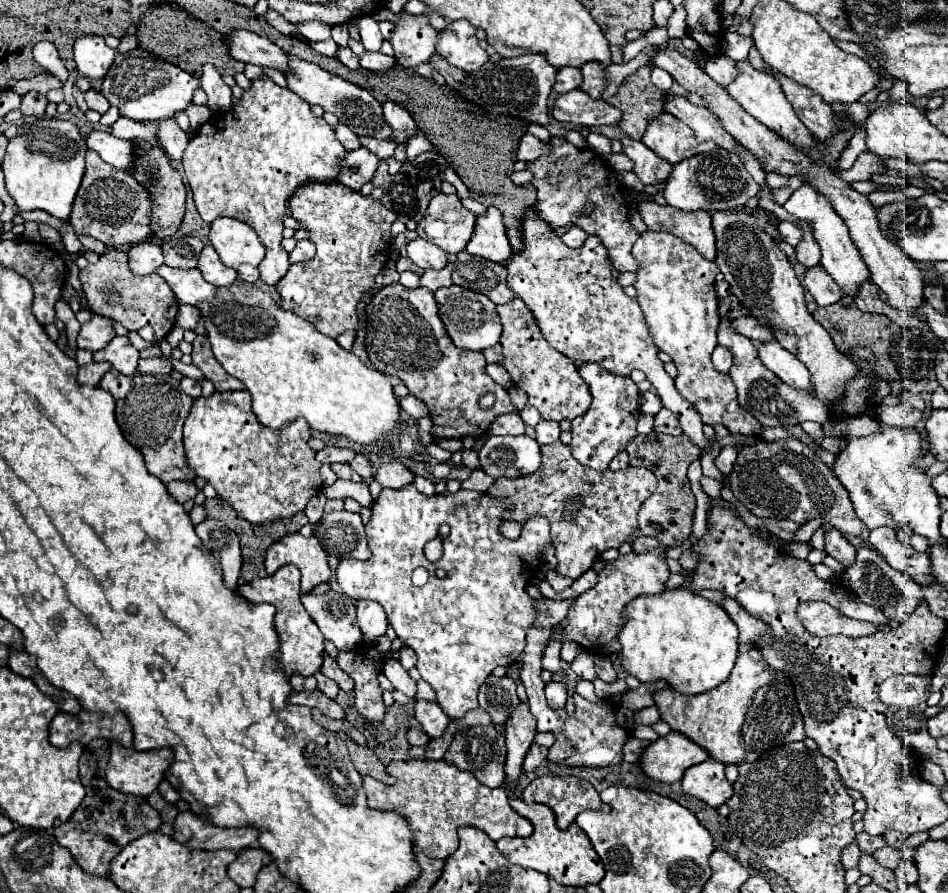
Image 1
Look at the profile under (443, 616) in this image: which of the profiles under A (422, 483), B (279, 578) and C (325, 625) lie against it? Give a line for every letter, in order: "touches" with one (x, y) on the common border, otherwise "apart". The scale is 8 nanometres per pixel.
A: touches (422, 492)
B: apart
C: touches (349, 596)

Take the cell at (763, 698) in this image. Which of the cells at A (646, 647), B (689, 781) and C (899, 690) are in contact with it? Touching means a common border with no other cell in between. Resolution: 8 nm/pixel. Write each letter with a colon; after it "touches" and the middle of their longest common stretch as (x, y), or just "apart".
A: touches (710, 688)
B: touches (718, 760)
C: apart

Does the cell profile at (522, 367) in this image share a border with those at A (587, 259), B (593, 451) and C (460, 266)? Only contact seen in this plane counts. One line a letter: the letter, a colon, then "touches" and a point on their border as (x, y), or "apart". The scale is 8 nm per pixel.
A: touches (541, 331)
B: touches (589, 392)
C: touches (505, 302)

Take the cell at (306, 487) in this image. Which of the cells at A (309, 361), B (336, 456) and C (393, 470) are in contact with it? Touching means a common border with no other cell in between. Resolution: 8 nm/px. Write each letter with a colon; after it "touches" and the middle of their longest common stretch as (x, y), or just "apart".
A: touches (270, 426)
B: touches (317, 459)
C: apart

